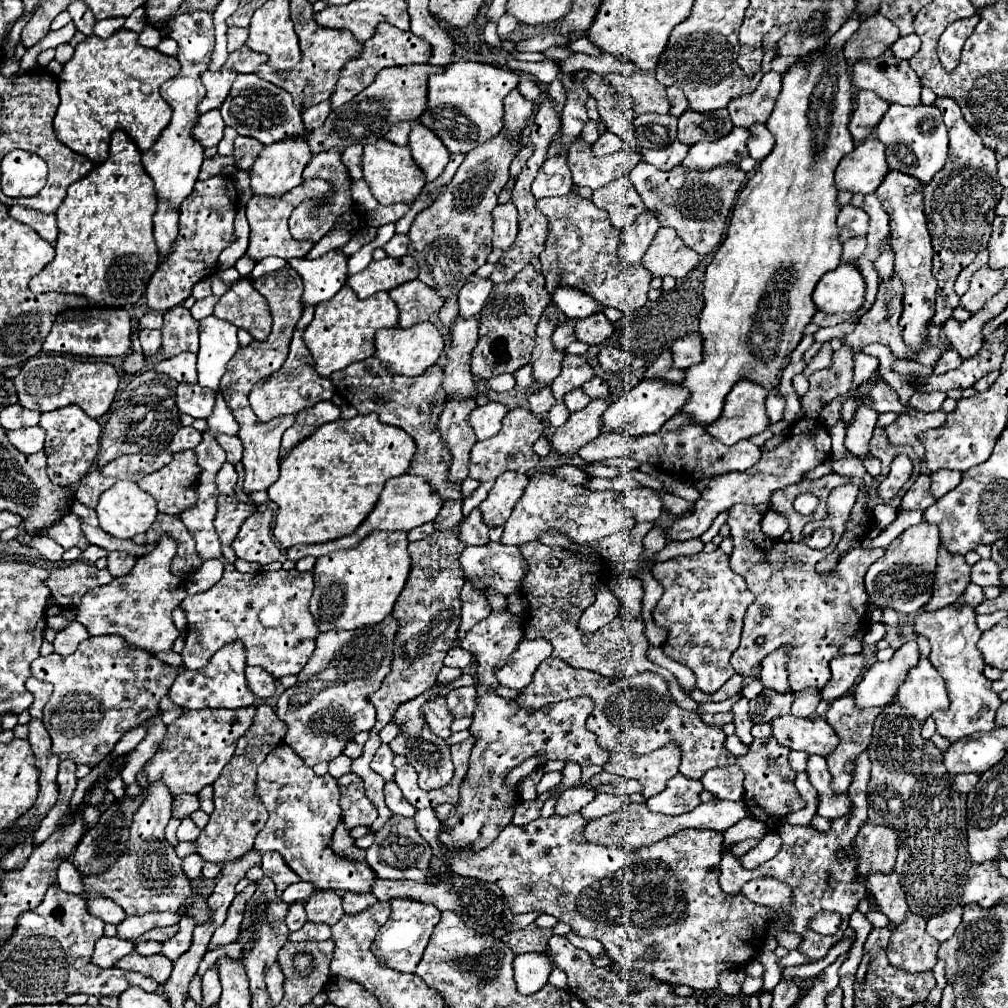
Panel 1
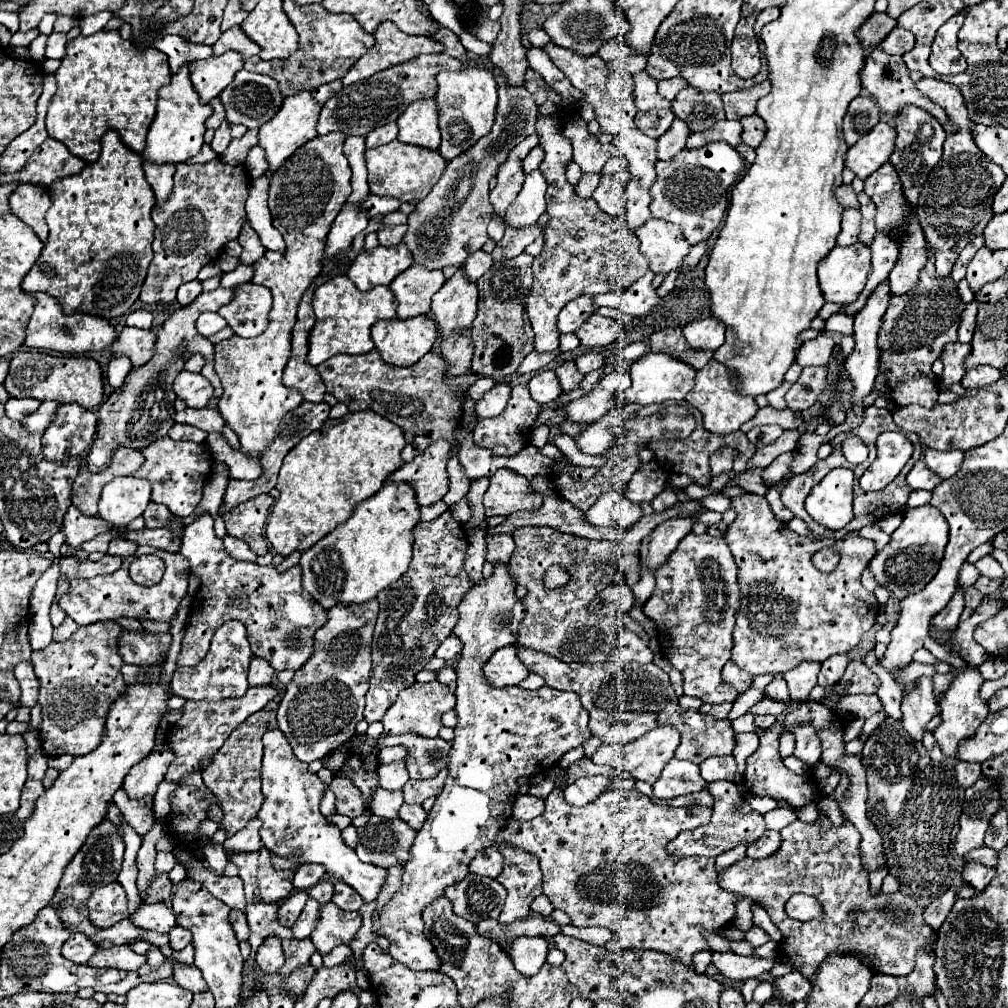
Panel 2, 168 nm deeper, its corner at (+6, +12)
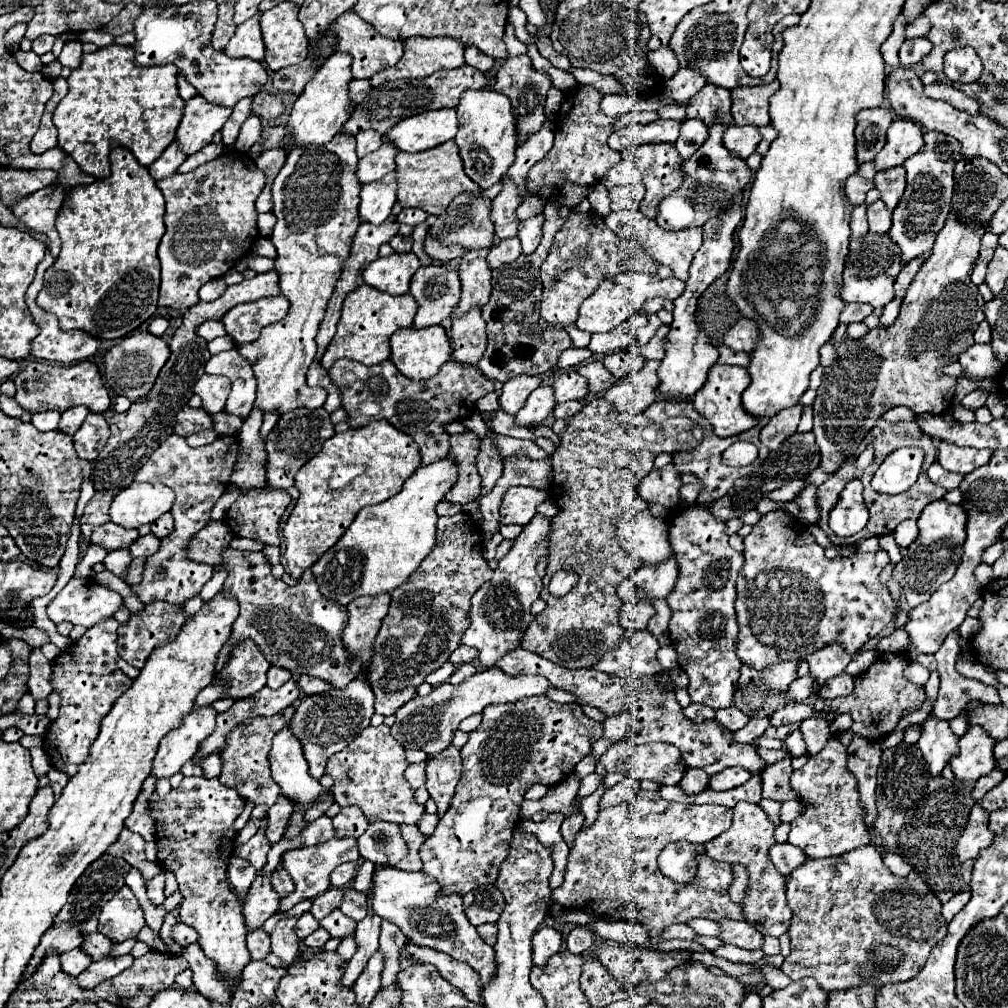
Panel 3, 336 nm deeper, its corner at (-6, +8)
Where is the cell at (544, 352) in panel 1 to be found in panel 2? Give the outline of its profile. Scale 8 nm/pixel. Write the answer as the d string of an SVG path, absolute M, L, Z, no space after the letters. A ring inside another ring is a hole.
M551 114L539 116L535 130L539 134L539 146L545 150L545 158L539 164L547 180L547 212L549 224L545 232L545 244L539 256L533 260L533 288L527 296L525 310L535 332L535 350L551 352L559 348L557 314L559 310L581 294L603 294L617 288L629 288L647 270L649 260L639 254L639 242L627 226L619 226L597 208L593 198L583 200L575 194L573 186L565 178L565 168L571 162L569 140L563 138L555 126Z

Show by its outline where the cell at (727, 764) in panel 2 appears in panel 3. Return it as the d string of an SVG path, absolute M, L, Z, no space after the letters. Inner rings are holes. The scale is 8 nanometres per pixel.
M725 768L719 774L711 776L711 788L713 790L729 790L729 788L737 788L741 784L745 784L751 778L751 774L745 768Z

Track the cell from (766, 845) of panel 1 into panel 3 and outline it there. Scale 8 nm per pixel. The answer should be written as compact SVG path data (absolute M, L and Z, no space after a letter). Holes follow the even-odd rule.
M783 842L783 844L775 844L771 850L769 850L769 856L771 856L771 862L775 864L775 868L781 872L781 874L789 874L791 870L795 870L803 860L805 860L805 854L801 850L797 850L797 846L789 844L789 842Z

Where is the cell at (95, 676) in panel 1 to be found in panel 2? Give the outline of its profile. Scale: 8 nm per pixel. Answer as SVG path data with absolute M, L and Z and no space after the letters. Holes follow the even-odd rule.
M97 622L81 626L65 642L51 642L47 648L31 654L35 676L41 684L39 704L43 708L43 722L39 738L47 756L85 756L99 746L107 708L125 692L121 676L123 660L117 652L119 634L121 626L117 622Z

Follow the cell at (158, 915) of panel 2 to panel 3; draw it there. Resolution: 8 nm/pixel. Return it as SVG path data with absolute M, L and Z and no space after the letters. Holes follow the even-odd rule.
M177 922L173 926L173 940L179 944L179 946L187 946L191 942L197 940L197 932L191 928L191 926L185 926L183 922Z

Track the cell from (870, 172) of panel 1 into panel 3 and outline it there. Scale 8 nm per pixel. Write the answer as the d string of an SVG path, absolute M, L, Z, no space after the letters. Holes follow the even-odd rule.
M899 118L887 130L887 144L873 160L875 170L889 170L897 164L903 164L909 156L917 154L923 146L923 130L915 122Z

